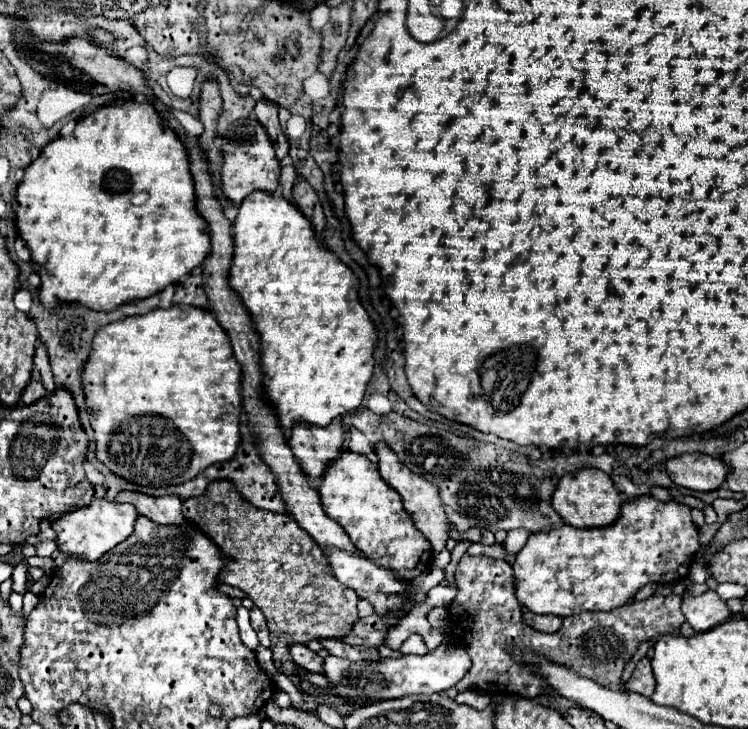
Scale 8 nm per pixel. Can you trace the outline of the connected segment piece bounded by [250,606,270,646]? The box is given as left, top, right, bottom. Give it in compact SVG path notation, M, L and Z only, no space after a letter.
M252 608L250 610L250 622L252 622L252 628L256 630L258 634L258 640L262 646L270 646L270 638L268 638L268 628L266 628L266 618L264 614L260 612L260 608Z

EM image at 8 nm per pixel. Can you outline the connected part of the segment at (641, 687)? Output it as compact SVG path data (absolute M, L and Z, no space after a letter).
M642 658L636 664L636 670L632 672L632 678L626 684L628 684L630 692L642 694L646 698L652 696L656 682L654 682L654 672L652 672L652 666L650 666L650 658Z

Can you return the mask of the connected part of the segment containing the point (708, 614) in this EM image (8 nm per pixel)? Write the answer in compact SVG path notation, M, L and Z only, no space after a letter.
M708 590L702 596L684 598L682 600L682 614L686 616L686 622L696 632L710 630L732 616L726 602L720 600L714 590Z

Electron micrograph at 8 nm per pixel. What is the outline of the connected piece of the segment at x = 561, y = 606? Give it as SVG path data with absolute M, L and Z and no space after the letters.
M638 496L634 500L628 500L622 504L620 508L620 516L618 520L614 520L612 524L608 526L602 526L602 528L574 528L570 524L564 524L560 526L558 530L550 530L550 532L538 532L538 534L532 534L526 542L526 546L516 554L516 560L512 564L514 568L514 578L516 578L516 598L520 604L524 604L528 610L532 610L534 614L554 614L554 616L560 616L560 618L566 618L566 616L572 616L572 614L580 614L584 610L614 610L614 608L620 608L624 606L642 586L650 584L650 582L656 582L656 584L670 584L670 582L678 582L682 578L688 576L690 572L690 564L696 556L696 552L700 550L700 540L698 540L698 528L694 526L692 522L692 516L690 516L690 508L686 504L680 504L676 500L668 500L668 502L660 502L652 496Z

